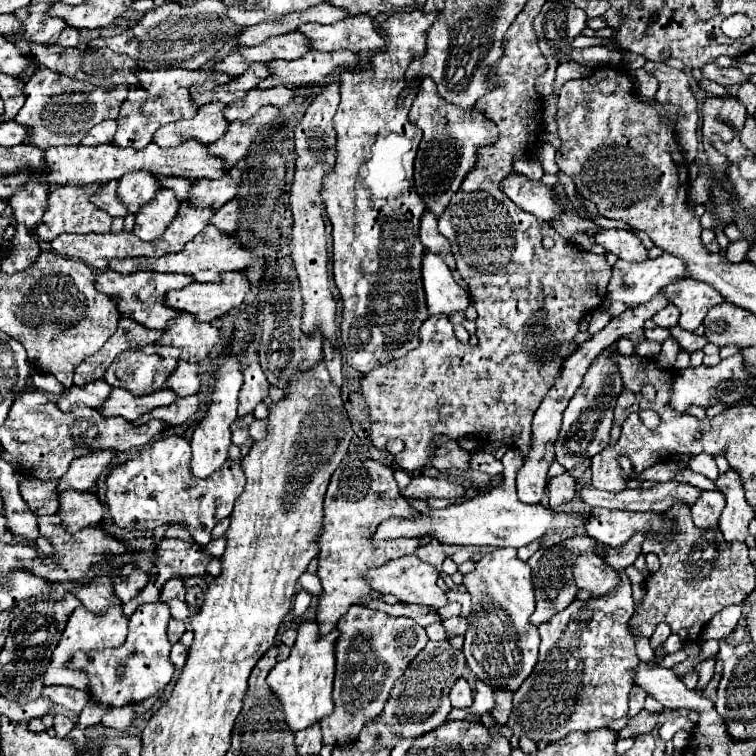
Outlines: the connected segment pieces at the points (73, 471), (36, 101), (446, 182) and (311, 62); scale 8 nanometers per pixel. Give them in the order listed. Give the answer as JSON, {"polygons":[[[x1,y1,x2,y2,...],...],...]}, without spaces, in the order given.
{"polygons":[[[96,451,94,455,74,459,66,475,60,479,60,487,76,491,94,491,102,473,118,459,120,451]],[[46,67,38,69,24,87,26,103,18,111,16,121,30,127,28,143,36,147,52,145,80,145,80,139,100,121,116,119,122,101,128,95,128,85,116,85,112,89,92,87,90,83,48,71]],[[424,79,424,87,416,95,410,121,422,129,424,137,420,141,420,149,414,163,414,181,416,191,426,203,426,207,440,217,448,207,452,195,458,191,464,175,476,163,476,147,490,145,498,137,498,127,488,121,478,109,462,109,458,105,450,105,436,95,436,87,430,79]],[[308,51,304,57,294,61,276,59,268,67,278,83,294,87,320,83,338,69,332,53,322,53,322,51]]]}

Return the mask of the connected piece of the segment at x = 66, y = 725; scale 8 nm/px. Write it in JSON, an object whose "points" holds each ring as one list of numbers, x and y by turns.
{"points":[[54,715,54,731,56,735,68,735,74,729,74,723,66,715]]}

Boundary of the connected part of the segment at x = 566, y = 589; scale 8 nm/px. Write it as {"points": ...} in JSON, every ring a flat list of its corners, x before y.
{"points":[[578,535,576,537,564,537,562,541,556,539,552,543,544,543,544,547,540,547,528,559,528,565,532,567,534,589,536,589,536,611,530,617,532,625,540,625,540,623,548,621,552,615,556,615,558,611,562,611,564,607,568,607,574,601,574,597,576,597,576,583,574,583,570,561,576,555,580,555,582,551,598,553,598,543,594,539,588,539,588,535,582,535,582,537,578,537]]}

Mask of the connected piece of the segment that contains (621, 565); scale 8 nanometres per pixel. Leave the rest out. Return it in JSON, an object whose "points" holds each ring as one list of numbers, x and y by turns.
{"points":[[638,531,628,543,624,543,624,545,620,545,620,547,616,547,616,549,606,547,602,559,604,559,612,569,616,569,616,571,626,569,626,567,632,565,632,563,636,561,636,557,640,555,640,545,642,545,642,541,644,541,644,533]]}

